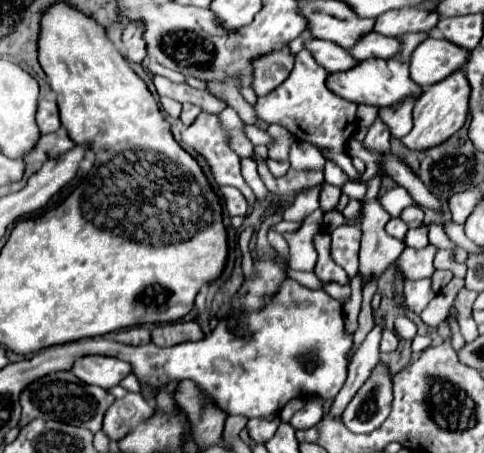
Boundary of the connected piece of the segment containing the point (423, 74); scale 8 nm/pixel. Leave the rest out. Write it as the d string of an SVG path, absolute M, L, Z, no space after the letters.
M427 37L411 55L409 73L413 81L421 87L429 87L445 79L453 69L463 69L467 61L467 51L457 49L457 45L441 39Z

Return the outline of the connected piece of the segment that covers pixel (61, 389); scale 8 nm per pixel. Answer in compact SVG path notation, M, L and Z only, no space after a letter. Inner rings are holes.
M71 371L49 373L23 389L23 393L19 397L19 403L23 407L19 427L23 429L29 421L41 417L41 419L53 419L53 421L63 421L63 423L71 423L77 427L85 427L85 429L97 433L97 431L101 431L105 411L109 409L109 405L113 405L113 401L115 401L115 397L109 391L79 381Z

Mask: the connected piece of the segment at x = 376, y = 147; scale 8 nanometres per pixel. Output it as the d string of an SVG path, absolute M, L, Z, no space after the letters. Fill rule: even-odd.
M377 117L375 121L373 121L373 125L369 127L369 131L367 131L367 137L365 137L365 147L369 147L369 149L373 149L373 151L389 151L389 137L391 137L391 133L389 133L389 129L383 125L383 121Z

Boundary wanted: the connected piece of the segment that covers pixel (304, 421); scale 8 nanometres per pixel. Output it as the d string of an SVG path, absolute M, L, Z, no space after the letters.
M313 397L305 403L305 407L301 411L297 411L293 415L293 419L289 421L295 429L309 429L313 425L317 425L317 421L323 419L323 399L321 397Z

